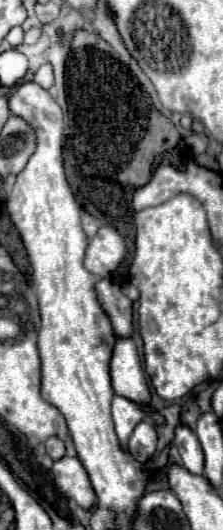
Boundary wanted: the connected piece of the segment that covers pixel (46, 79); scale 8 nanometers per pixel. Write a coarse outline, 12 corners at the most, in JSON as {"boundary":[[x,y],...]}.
{"boundary":[[51,65],[35,73],[33,81],[43,89],[53,85]]}

